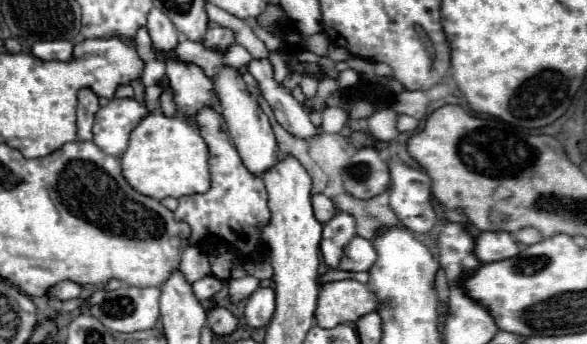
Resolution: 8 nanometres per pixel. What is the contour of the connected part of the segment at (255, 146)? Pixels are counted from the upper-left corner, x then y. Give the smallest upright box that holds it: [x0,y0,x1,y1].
[213,67,277,175]

